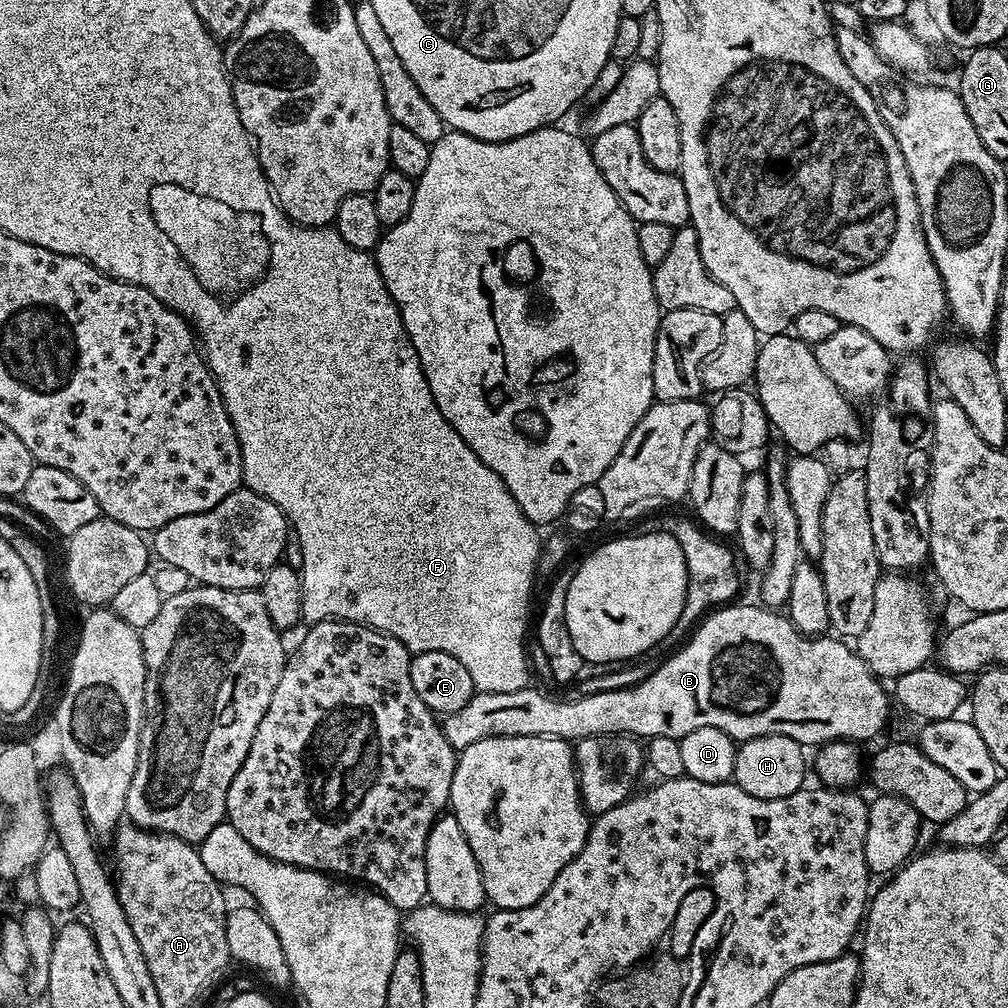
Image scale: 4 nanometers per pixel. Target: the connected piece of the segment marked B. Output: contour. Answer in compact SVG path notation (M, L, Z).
M729 603L727 606L721 606L711 614L705 615L699 625L701 628L689 638L688 645L681 652L674 653L661 668L654 669L645 680L640 680L637 684L630 685L629 688L612 688L609 692L596 692L593 696L580 696L577 700L555 700L552 696L543 696L535 686L513 692L477 692L475 696L470 698L470 702L466 702L466 706L462 706L462 710L456 710L454 714L443 717L442 727L446 738L452 748L463 750L466 746L474 746L474 742L482 742L482 738L494 738L495 736L549 736L550 738L575 742L582 738L594 738L595 736L635 736L637 738L668 736L679 738L699 728L713 728L714 730L722 730L722 734L726 734L731 740L737 742L753 740L759 736L781 736L782 738L794 738L794 742L798 742L801 746L809 746L808 744L823 746L832 743L834 740L849 742L872 740L887 726L890 696L886 688L883 688L885 685L873 675L871 669L868 668L856 650L851 647L848 649L844 645L847 643L843 639L832 634L818 637L803 636L793 626L787 615L770 608L757 606L755 603L753 603L754 605L740 603Z

